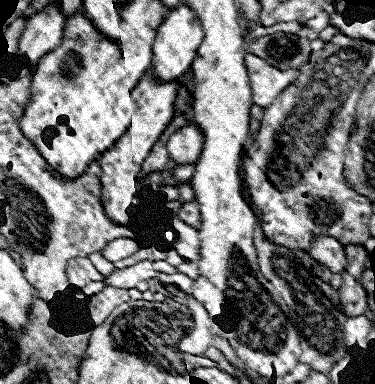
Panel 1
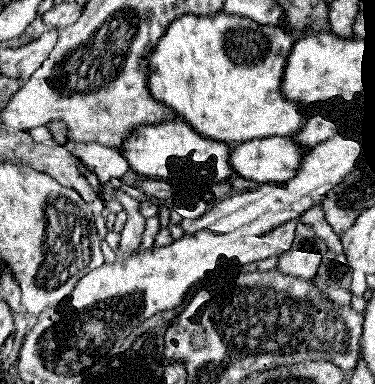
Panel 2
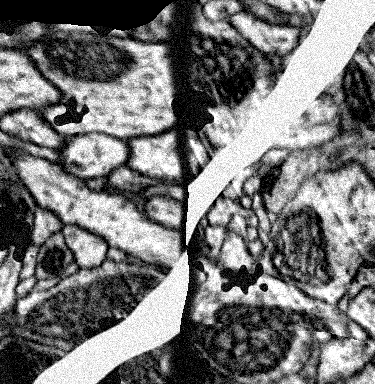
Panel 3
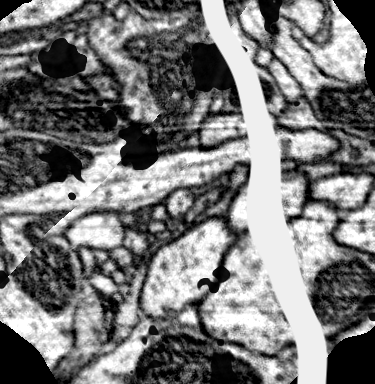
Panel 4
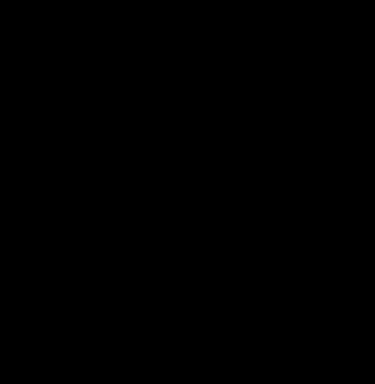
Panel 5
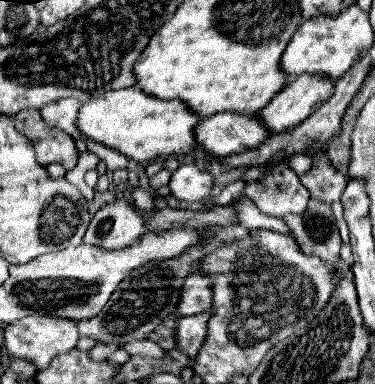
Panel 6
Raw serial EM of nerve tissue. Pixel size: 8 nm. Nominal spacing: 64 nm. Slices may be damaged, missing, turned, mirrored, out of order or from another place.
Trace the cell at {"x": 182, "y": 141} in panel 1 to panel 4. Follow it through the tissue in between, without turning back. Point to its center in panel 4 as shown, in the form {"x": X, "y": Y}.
{"x": 178, "y": 203}

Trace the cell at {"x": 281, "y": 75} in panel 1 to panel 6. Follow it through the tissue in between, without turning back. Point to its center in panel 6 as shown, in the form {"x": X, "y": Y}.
{"x": 283, "y": 192}

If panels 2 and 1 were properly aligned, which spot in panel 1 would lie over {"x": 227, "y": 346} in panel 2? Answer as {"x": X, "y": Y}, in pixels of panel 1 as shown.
{"x": 311, "y": 181}

